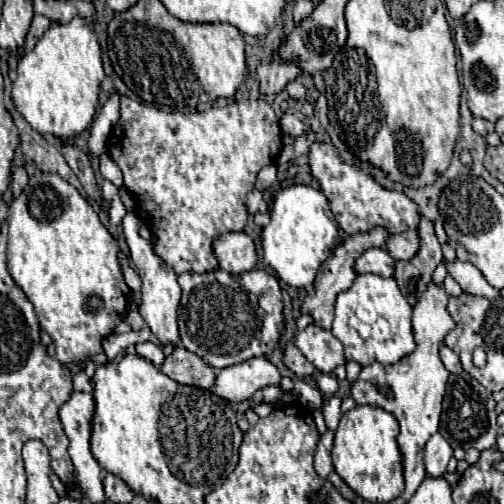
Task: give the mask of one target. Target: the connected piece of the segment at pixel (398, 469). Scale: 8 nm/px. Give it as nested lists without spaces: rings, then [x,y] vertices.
[[[356,406],[342,414],[332,460],[338,476],[366,502],[392,502],[404,490],[402,452],[396,442],[398,420],[378,406]]]

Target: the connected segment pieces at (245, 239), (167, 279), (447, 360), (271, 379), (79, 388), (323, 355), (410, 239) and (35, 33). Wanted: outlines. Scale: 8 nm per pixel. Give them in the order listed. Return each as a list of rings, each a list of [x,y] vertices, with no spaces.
[[[228,232],[214,240],[214,256],[218,258],[218,268],[228,274],[244,274],[256,264],[254,240],[244,232]]]
[[[126,214],[122,220],[122,230],[126,244],[130,248],[130,258],[142,278],[142,304],[140,304],[140,314],[150,326],[150,330],[158,336],[160,342],[164,344],[178,344],[178,304],[180,304],[180,286],[178,286],[178,276],[170,264],[166,264],[154,250],[154,244],[146,238],[140,236],[140,218],[136,214]]]
[[[442,346],[442,350],[440,350],[440,360],[444,362],[444,366],[446,366],[448,372],[452,372],[452,374],[460,374],[460,372],[462,372],[462,364],[460,364],[458,354],[454,354],[448,346]]]
[[[250,358],[246,362],[222,368],[216,372],[214,390],[230,402],[244,402],[256,390],[280,384],[280,372],[266,358]]]
[[[86,364],[84,370],[80,370],[78,374],[74,374],[74,390],[76,392],[92,392],[92,384],[90,384],[90,378],[94,374],[94,368],[96,364]]]
[[[314,324],[306,326],[306,330],[298,332],[294,344],[302,352],[302,356],[316,366],[316,370],[330,374],[336,366],[346,362],[342,342],[328,330],[322,330]]]
[[[410,230],[390,236],[386,242],[386,250],[394,260],[410,260],[418,250],[418,232]]]
[[[34,14],[32,18],[32,24],[30,24],[30,30],[28,30],[28,36],[26,36],[24,50],[25,52],[30,52],[34,48],[34,44],[38,42],[38,38],[48,30],[50,26],[50,20],[42,14]]]

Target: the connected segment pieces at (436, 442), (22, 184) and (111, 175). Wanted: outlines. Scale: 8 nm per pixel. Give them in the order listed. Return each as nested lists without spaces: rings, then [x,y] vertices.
[[[434,434],[424,448],[424,466],[426,466],[426,478],[444,478],[448,460],[452,458],[450,444],[440,436]]]
[[[14,167],[12,169],[11,190],[13,196],[19,196],[28,184],[28,175],[24,167]]]
[[[108,152],[100,154],[100,172],[106,180],[112,180],[116,186],[122,186],[122,172],[118,170],[116,162],[110,158]]]

